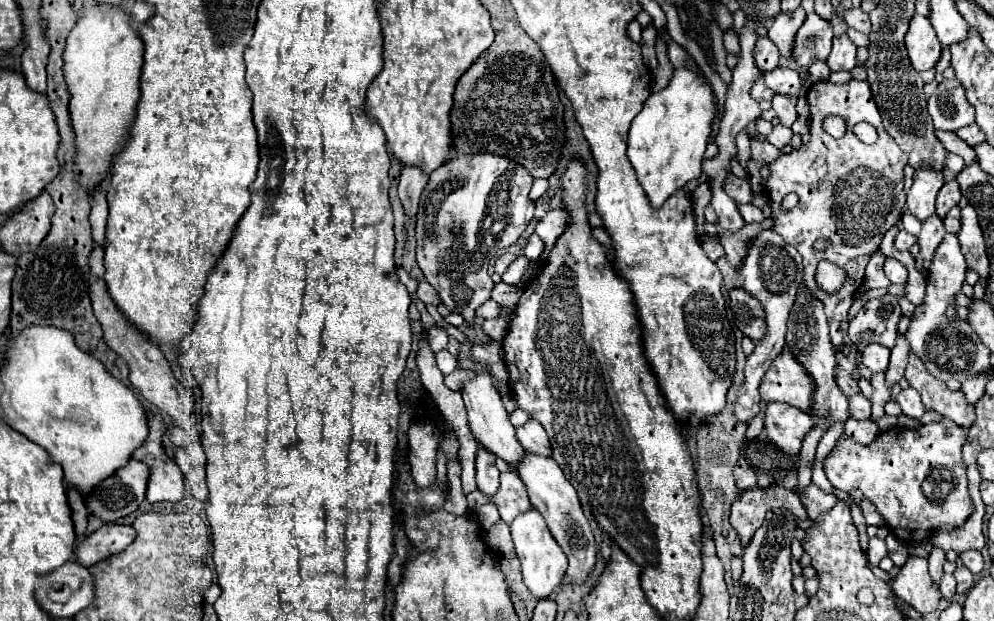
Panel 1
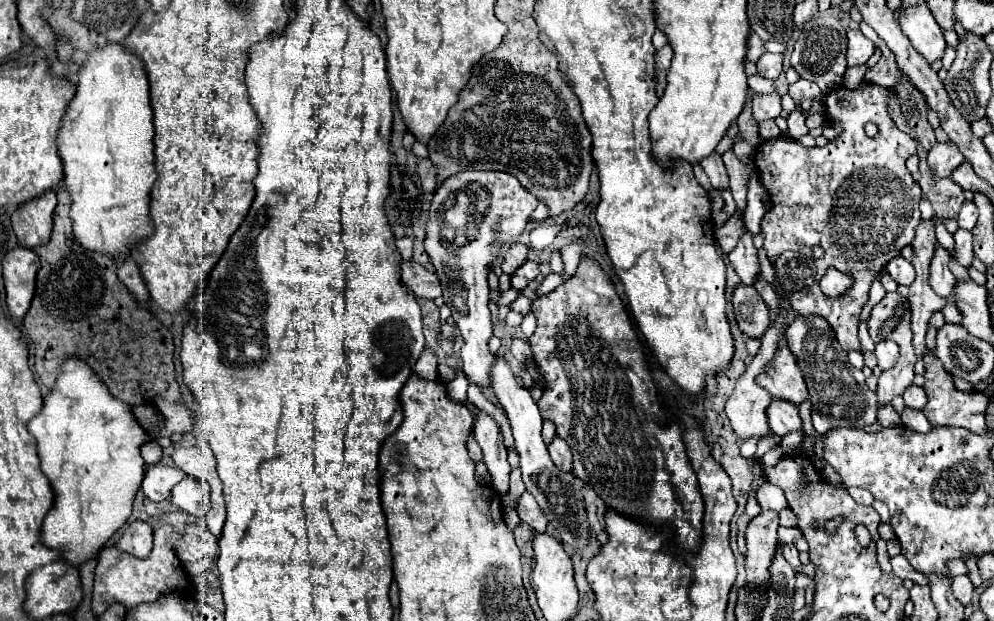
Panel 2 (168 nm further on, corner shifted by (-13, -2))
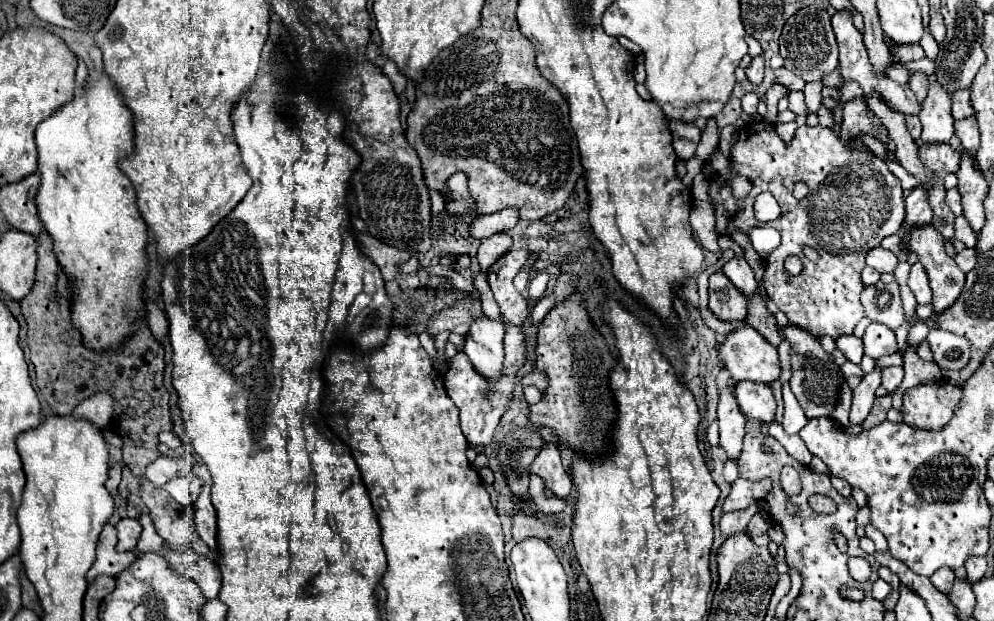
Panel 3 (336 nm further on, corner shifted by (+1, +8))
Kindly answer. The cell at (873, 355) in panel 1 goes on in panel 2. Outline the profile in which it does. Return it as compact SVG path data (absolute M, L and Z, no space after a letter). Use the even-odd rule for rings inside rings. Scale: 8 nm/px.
M881 340L877 342L875 346L875 356L877 356L877 362L879 362L879 368L881 370L889 370L897 364L899 360L899 348L895 342L891 340Z

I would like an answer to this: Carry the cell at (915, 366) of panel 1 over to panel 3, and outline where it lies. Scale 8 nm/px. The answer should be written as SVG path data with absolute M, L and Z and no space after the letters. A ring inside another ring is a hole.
M931 382L903 394L903 422L921 430L941 430L953 416L961 388L951 382Z

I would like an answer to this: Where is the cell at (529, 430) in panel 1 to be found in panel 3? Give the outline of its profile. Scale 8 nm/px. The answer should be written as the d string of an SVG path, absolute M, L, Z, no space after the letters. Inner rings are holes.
M551 442L545 444L541 454L537 456L537 460L531 464L531 468L533 468L533 474L543 478L545 488L551 490L557 498L565 500L571 496L573 482L561 464L561 456L559 456L559 450L555 444L551 444Z

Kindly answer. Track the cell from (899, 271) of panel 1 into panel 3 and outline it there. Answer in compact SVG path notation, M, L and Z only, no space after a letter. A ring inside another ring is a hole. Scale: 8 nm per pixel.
M877 246L877 248L873 248L873 250L867 254L867 266L875 268L879 274L883 274L883 272L893 272L895 266L897 266L897 258L895 258L893 252Z

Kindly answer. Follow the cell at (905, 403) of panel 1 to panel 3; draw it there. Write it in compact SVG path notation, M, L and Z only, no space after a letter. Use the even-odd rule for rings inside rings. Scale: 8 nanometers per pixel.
M887 366L881 370L881 386L887 392L893 392L903 380L903 368L901 366Z

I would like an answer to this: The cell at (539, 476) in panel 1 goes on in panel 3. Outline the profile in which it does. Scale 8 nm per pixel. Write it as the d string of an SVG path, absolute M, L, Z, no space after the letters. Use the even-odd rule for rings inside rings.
M487 316L475 318L465 338L463 352L469 356L477 372L487 380L495 382L501 376L503 366L503 320L493 320Z

